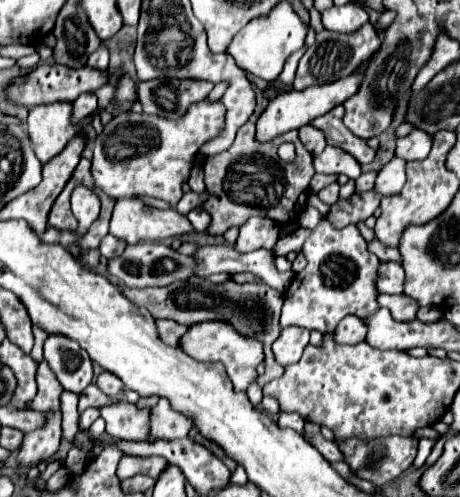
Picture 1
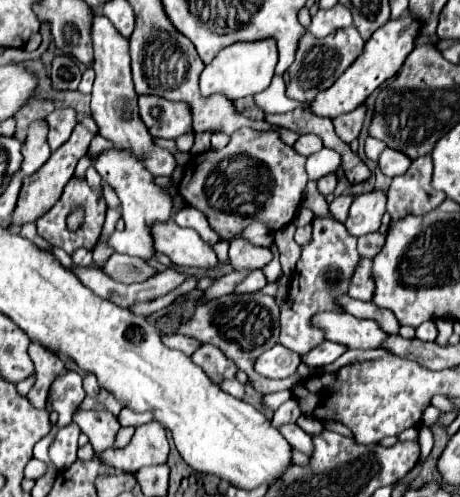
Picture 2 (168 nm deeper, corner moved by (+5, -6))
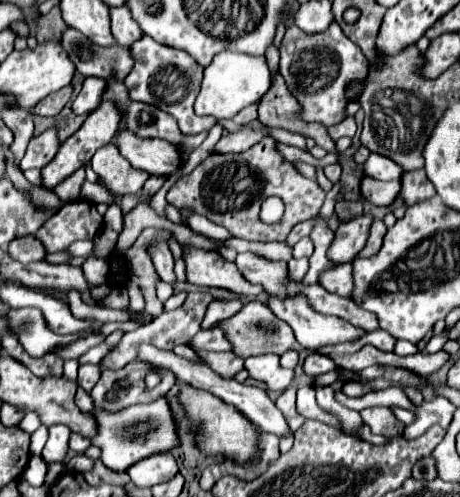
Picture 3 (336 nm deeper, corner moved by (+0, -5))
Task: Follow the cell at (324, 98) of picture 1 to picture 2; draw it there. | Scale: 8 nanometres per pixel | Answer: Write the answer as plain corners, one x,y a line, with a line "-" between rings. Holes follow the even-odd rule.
409,12
397,20
389,20
385,26
373,32
373,36
365,44
363,54
341,74
341,78
329,90
323,90
321,94
317,94
317,98
313,98
313,102
309,102
305,110
317,116
325,116
325,118
335,118
337,114
355,110
355,106
363,104
375,88
379,88
387,78
391,78
393,74
401,70
405,58
415,48
413,40
417,34
419,34
419,22
411,18

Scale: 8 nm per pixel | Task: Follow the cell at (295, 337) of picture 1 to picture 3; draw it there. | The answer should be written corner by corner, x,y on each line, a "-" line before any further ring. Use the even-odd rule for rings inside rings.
258,355
258,357
248,357
244,361
244,367
248,369
250,377
254,381
260,381
266,385
270,391
284,391
294,377
292,369
280,367
280,357
278,355

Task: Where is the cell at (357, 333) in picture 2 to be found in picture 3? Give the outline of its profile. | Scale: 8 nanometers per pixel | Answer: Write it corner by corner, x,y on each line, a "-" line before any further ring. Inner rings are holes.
302,297
286,299
286,301
268,299
266,305
278,319
286,321
292,327
294,337
308,351
316,351
318,347
330,343
354,341
356,337
364,335
362,329
356,329
354,325
338,317
326,317
314,313

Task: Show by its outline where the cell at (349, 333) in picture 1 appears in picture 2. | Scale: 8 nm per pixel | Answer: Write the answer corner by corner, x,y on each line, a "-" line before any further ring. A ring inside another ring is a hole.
323,340
315,350
311,350
309,354
305,354
301,358
303,358
303,362
307,362
313,368
321,368
321,366
327,366
333,360
337,360
343,352
347,352
347,346
341,346
337,342

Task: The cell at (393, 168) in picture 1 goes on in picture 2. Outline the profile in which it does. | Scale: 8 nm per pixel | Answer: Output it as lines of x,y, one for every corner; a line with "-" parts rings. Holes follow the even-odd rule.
373,190
357,196
351,204
351,216
345,220
347,232
357,238
375,232
381,226
385,206
387,206
387,194
383,190

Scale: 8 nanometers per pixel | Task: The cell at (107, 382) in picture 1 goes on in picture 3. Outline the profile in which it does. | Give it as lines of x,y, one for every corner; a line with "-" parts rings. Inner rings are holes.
80,365
78,367
78,387
82,387
84,391
92,391
92,387
98,383
100,379
100,367
98,365

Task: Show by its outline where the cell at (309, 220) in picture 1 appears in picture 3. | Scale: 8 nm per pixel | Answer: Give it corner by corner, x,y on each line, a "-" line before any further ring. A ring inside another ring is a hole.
304,237
302,241
298,241
298,243
294,245
294,249
292,249
294,259
300,259
300,257
310,257
310,255
312,255
312,251
314,251
314,245
312,245
310,237

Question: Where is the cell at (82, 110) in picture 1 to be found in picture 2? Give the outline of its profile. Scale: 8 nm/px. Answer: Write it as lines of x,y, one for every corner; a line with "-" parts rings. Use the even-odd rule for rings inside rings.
59,108
53,110
47,116
49,122
49,146
51,150
57,150
61,144
65,144
73,132
73,128
77,126
77,110
73,108

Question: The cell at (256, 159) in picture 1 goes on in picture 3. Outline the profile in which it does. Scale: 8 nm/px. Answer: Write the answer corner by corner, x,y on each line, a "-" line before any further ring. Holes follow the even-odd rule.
266,137
258,145
250,147
242,153
226,153
218,155
212,153
206,161
202,161
188,177
178,179
166,195
166,201
176,209
192,209
198,215
204,215
216,225
226,227
234,237
246,241
284,241
290,229
306,219
318,215
324,203
324,191
318,187
316,181
304,179
292,163
284,161
276,151
276,141
-
262,179
272,179
272,195
284,201
284,215
278,223
266,225
260,221
260,205
266,199
262,191

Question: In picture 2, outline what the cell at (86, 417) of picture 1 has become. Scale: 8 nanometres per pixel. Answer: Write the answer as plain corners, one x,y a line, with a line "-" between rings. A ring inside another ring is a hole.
75,422
61,428
59,434
55,436
55,442
49,448
49,458
59,470
69,468
77,460
77,448
79,448
77,440
79,440
79,436
81,436
81,428

